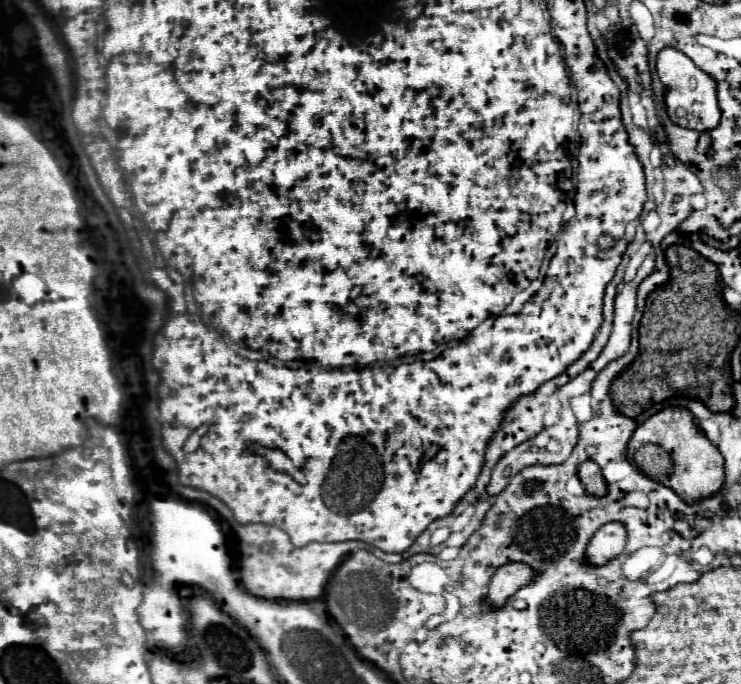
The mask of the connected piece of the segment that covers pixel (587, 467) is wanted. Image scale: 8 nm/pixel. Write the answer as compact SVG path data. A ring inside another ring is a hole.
M584 461L578 469L578 477L580 477L588 495L592 495L592 497L604 497L606 495L606 481L600 473L600 467L594 461Z

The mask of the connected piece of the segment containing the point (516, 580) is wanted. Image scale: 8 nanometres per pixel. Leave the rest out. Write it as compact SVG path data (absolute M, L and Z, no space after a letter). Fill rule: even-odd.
M524 563L502 565L494 573L488 585L488 593L486 593L488 605L492 605L492 609L500 609L500 605L504 605L504 601L508 601L512 593L516 593L520 587L524 587L530 581L532 581L532 569L528 565Z

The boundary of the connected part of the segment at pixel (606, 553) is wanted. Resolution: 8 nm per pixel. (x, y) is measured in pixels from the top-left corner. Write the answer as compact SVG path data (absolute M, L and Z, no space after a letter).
M610 521L602 525L588 543L586 561L594 565L604 565L606 561L618 557L626 545L626 527L620 521Z

